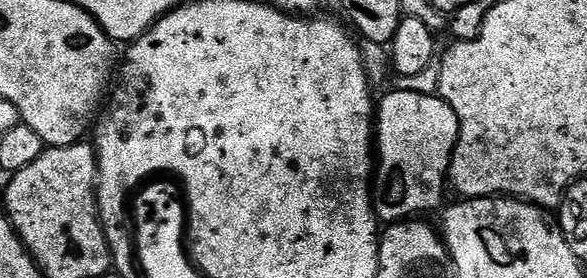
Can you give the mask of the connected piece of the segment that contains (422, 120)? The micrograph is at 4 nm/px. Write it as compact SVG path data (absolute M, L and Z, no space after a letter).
M398 87L392 89L392 93L378 98L374 116L373 148L377 164L373 170L373 204L380 222L402 223L422 218L427 215L423 213L431 213L438 207L445 174L450 172L451 155L459 141L460 121L438 94L429 96Z

